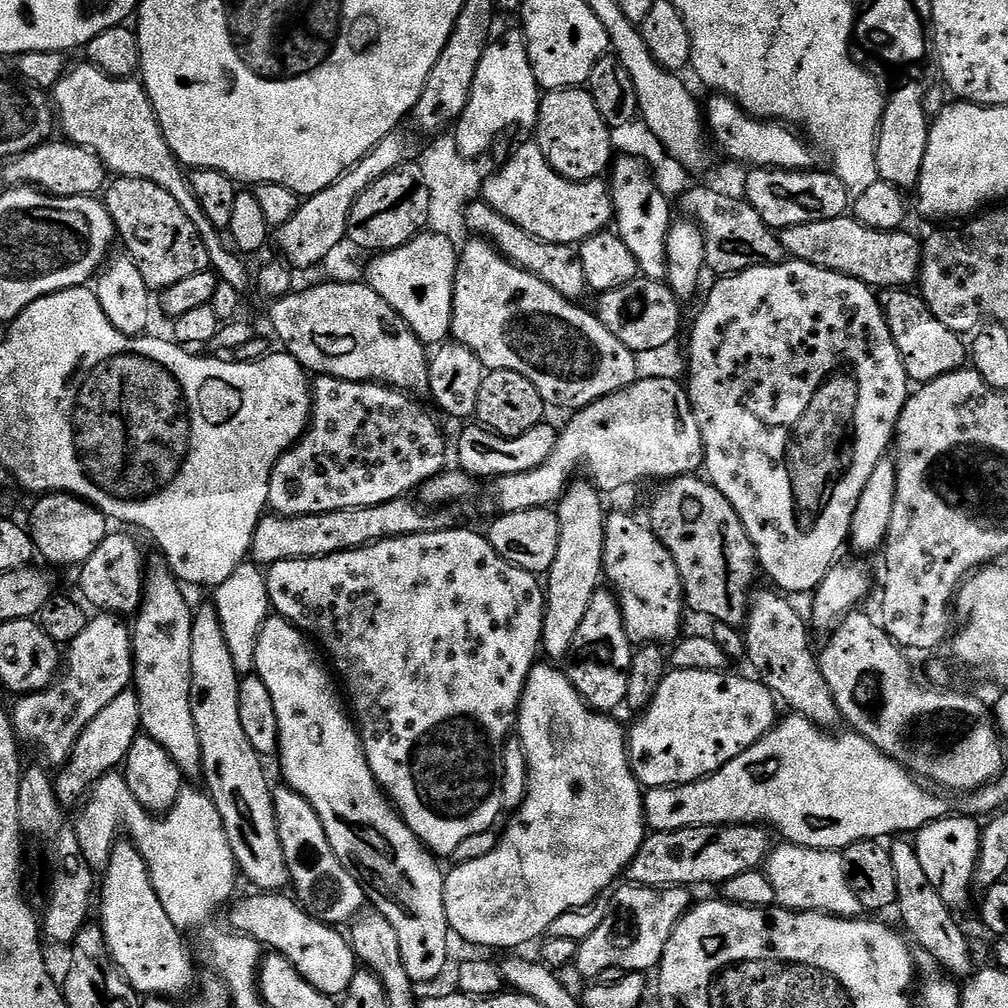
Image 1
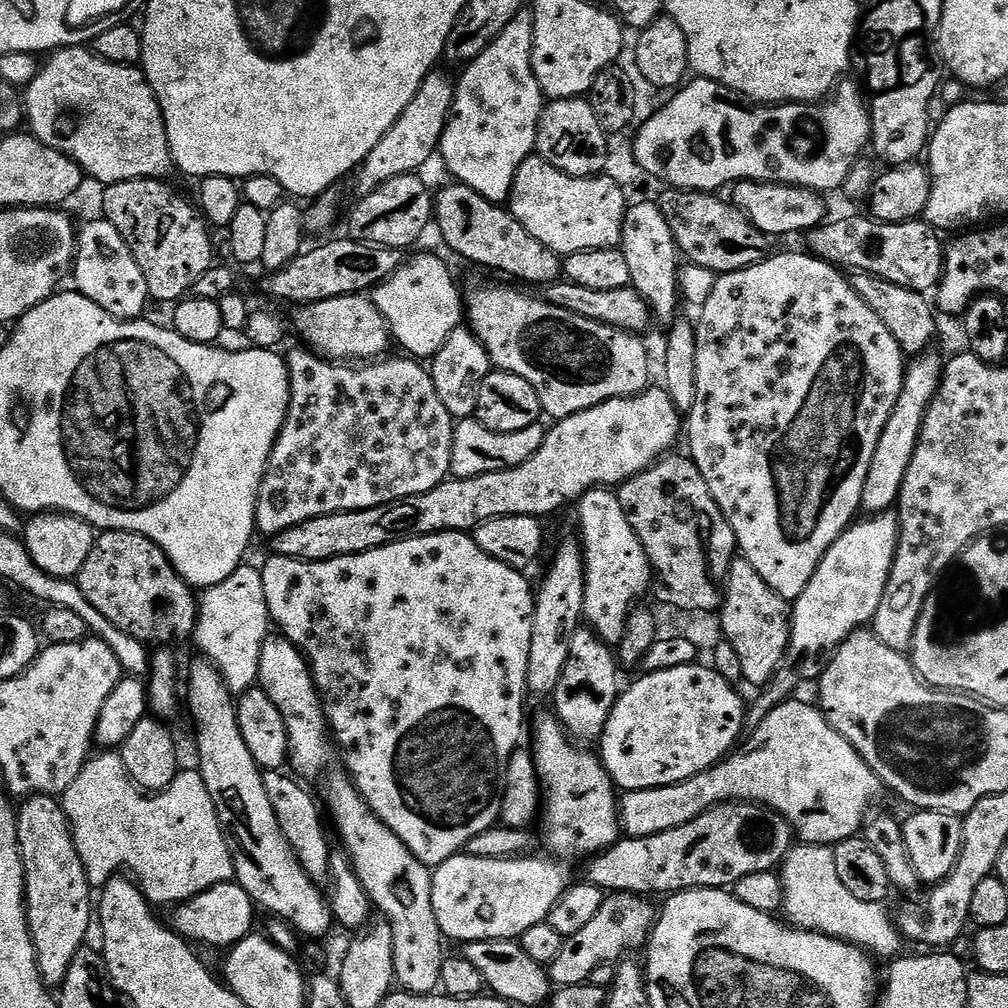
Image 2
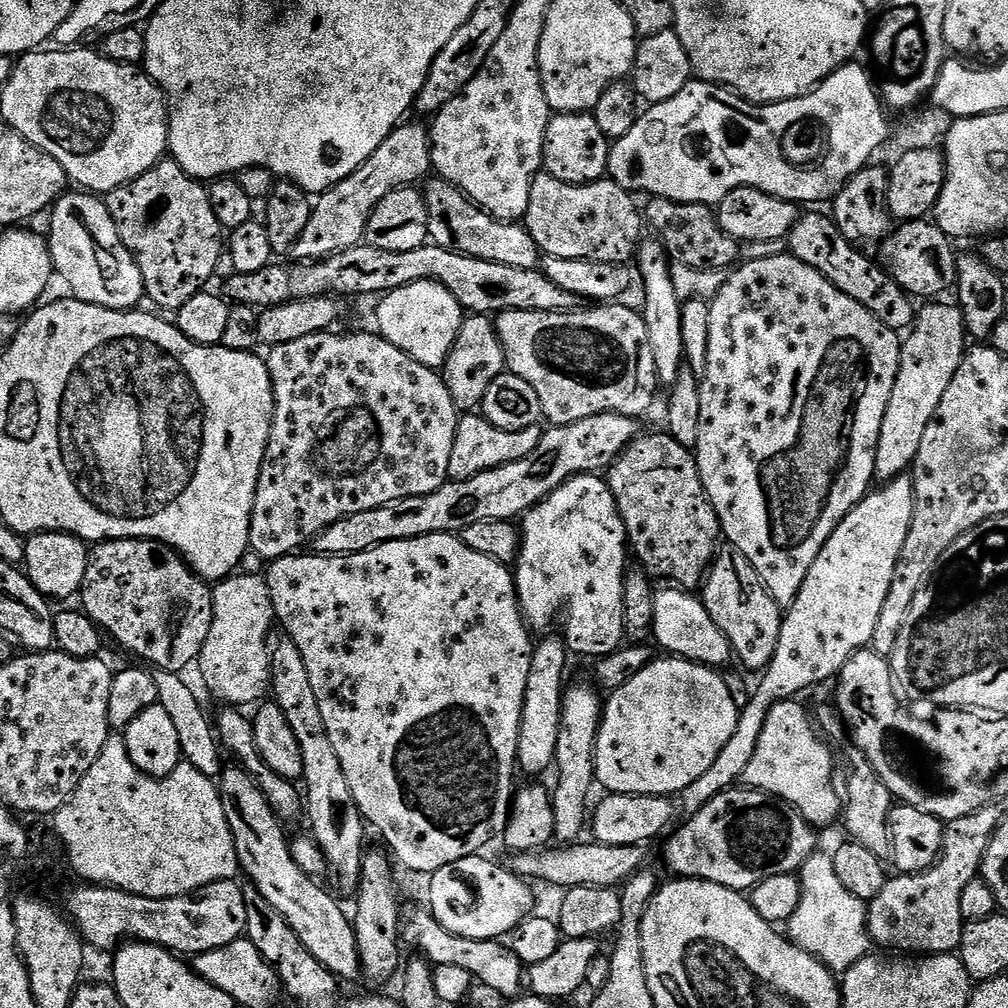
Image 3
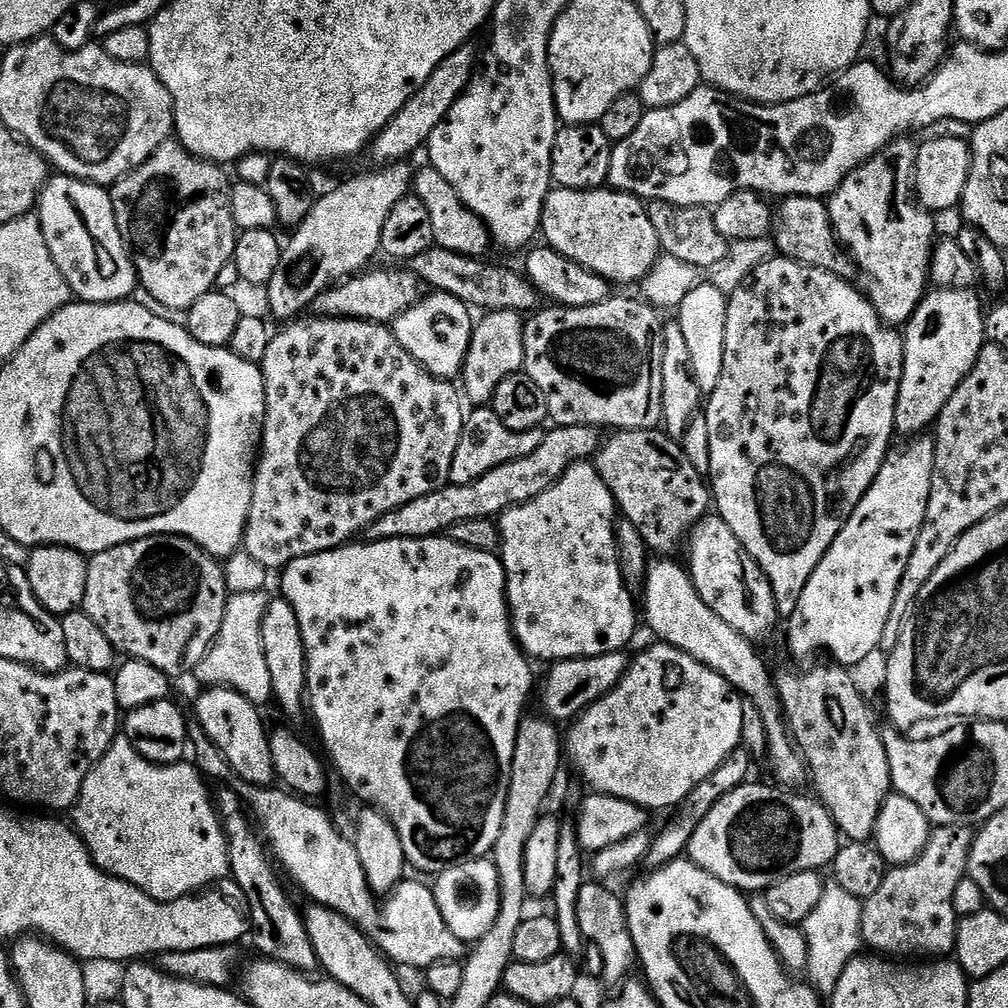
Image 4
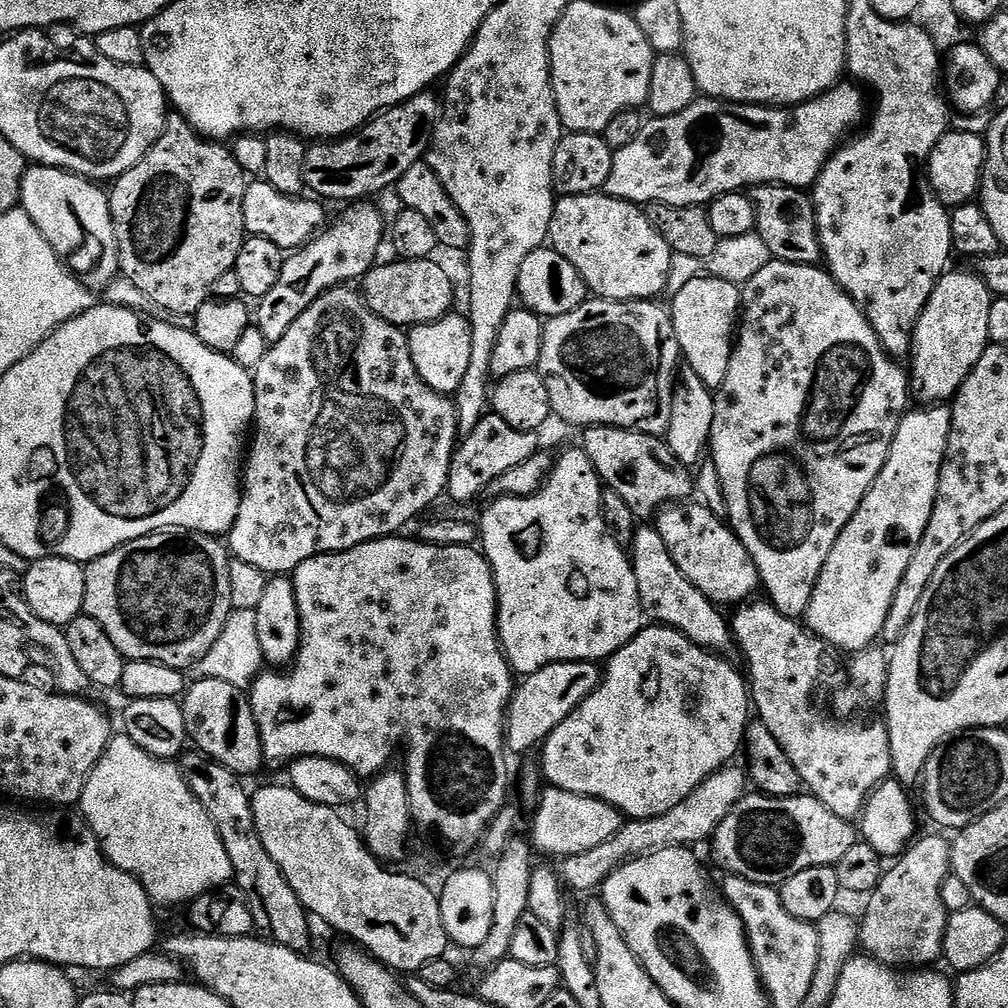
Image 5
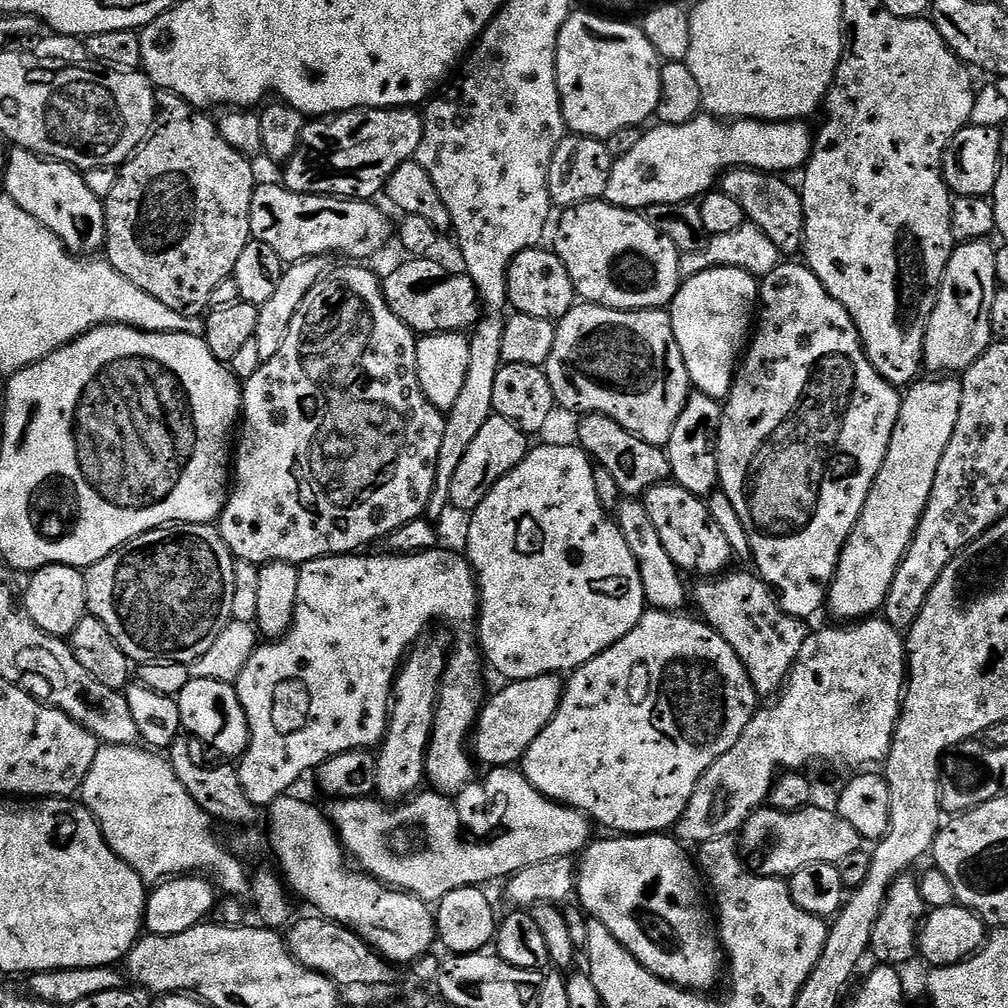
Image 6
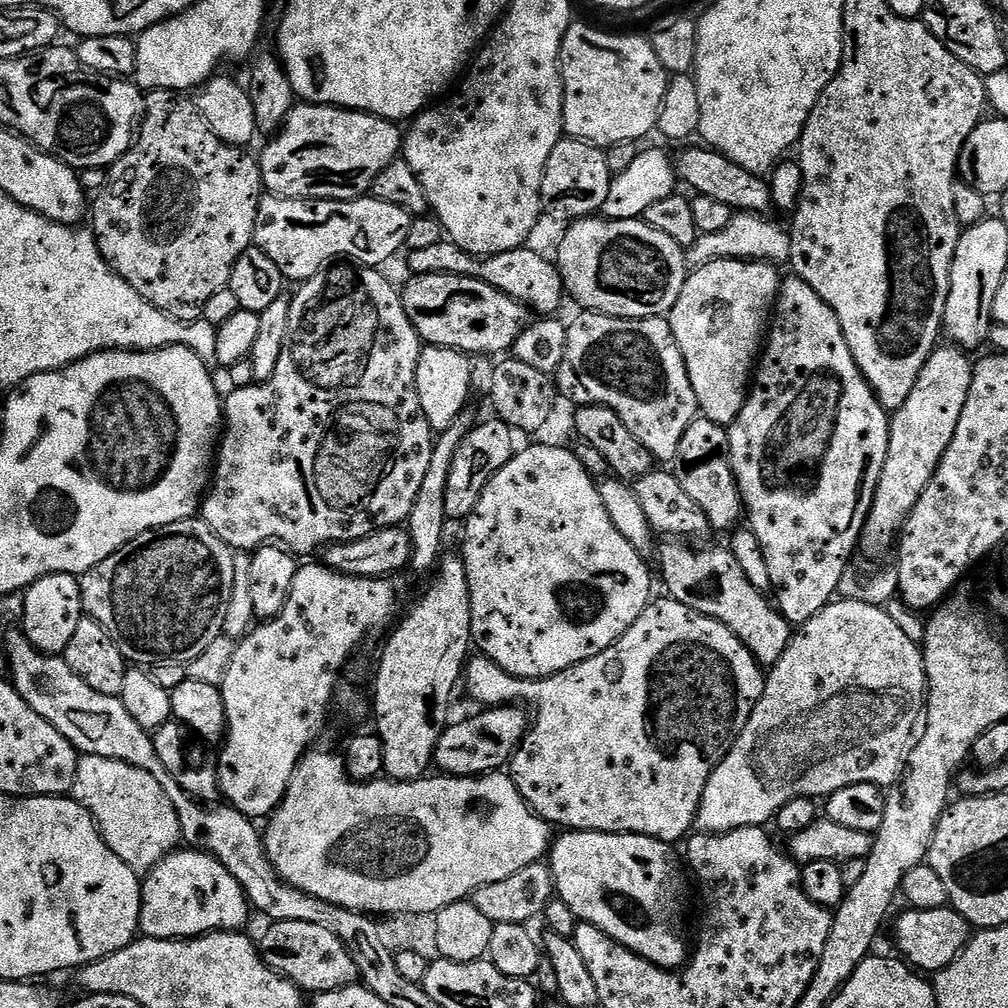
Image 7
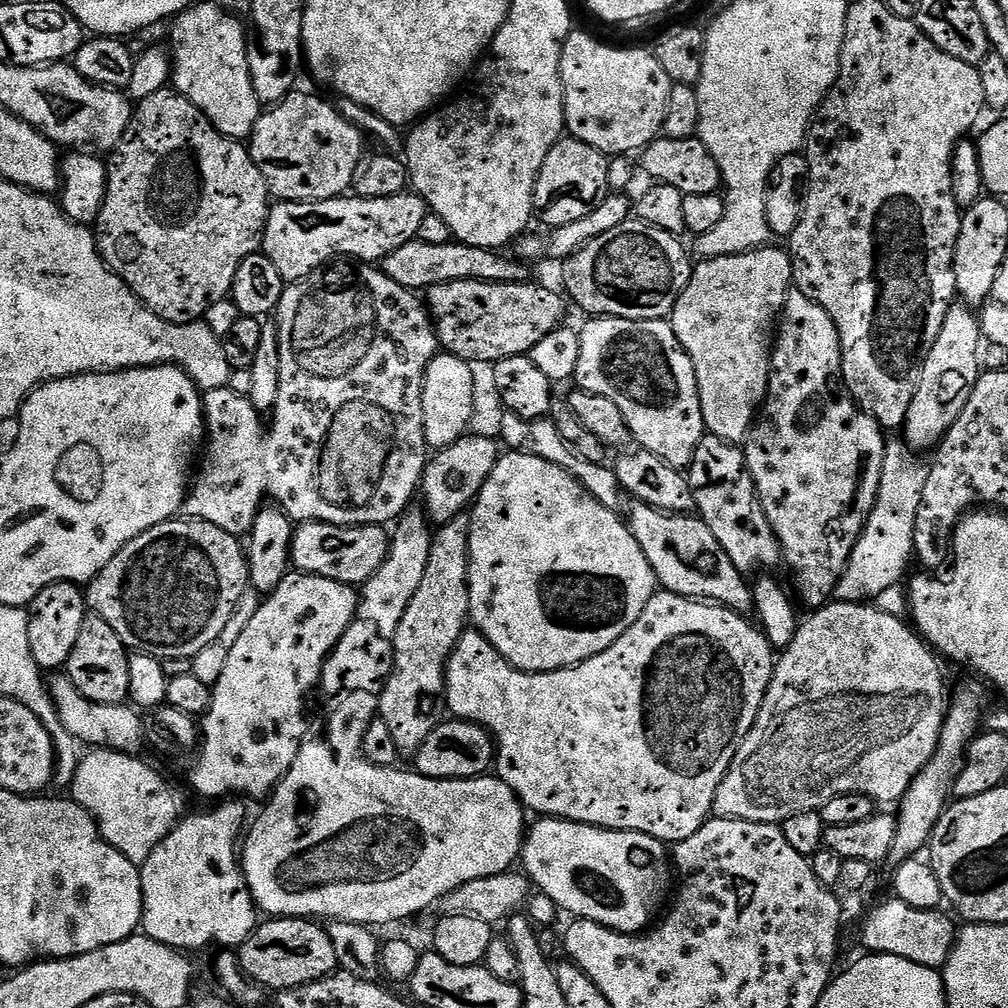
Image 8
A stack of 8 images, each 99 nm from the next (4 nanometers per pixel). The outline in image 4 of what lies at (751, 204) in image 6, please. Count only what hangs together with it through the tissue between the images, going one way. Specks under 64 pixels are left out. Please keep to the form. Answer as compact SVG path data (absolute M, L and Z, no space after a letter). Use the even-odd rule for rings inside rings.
M785 196L775 205L770 239L783 259L793 260L840 276L846 281L857 275L852 257L844 251L829 220L828 205L819 196Z

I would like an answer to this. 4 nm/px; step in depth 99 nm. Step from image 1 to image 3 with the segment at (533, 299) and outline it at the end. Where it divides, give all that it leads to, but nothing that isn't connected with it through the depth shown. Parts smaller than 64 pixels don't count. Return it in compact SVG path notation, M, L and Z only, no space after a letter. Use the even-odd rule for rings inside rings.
M604 302L599 306L584 306L575 312L531 312L530 310L510 310L499 313L494 320L497 337L504 351L504 363L507 371L513 372L518 378L526 378L534 390L538 390L538 402L544 411L543 419L549 420L549 425L573 424L582 418L590 418L603 412L617 412L623 416L641 418L652 408L656 400L656 367L654 366L654 350L650 350L650 337L646 334L646 322L639 311L627 308L624 302Z

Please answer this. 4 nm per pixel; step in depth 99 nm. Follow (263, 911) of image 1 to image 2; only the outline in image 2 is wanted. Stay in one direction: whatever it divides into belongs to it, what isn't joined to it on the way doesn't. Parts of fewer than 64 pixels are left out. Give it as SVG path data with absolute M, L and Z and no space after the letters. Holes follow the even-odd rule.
M229 882L206 890L195 896L193 900L175 905L173 912L176 912L172 920L170 919L173 932L177 932L179 936L196 946L209 944L212 948L227 950L242 938L253 935L252 923L256 920L258 908L252 903L250 894L246 894L242 885Z

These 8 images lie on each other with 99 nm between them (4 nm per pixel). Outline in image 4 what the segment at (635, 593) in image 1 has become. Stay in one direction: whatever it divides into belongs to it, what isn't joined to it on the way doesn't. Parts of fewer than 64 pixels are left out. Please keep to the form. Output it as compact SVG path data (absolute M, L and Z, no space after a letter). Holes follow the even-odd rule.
M592 462L570 466L542 495L500 513L498 555L504 564L508 615L516 641L533 661L601 656L629 647L636 620L638 624L638 608L632 605L633 593L622 582L618 566L614 529L617 516L616 499Z

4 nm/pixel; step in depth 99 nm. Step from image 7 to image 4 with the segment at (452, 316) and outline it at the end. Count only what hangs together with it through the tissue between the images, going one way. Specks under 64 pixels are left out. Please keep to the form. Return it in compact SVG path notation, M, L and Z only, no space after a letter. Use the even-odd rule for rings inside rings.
M384 268L381 272L365 271L339 284L333 284L318 298L314 298L311 311L320 318L334 320L369 320L372 324L391 325L397 316L416 303L422 296L420 279L410 270L391 272ZM421 291L421 292L420 292Z

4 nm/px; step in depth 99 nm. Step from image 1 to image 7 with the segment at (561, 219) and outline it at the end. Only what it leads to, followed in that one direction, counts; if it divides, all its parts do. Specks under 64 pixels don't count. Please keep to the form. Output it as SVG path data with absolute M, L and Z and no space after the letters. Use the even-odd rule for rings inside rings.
M603 215L585 216L576 218L571 221L572 224L564 232L564 237L560 240L560 245L556 248L556 256L554 255L554 263L560 270L560 277L564 283L564 291L569 297L572 296L581 305L581 309L589 312L600 312L603 316L617 316L623 320L641 320L642 318L650 318L651 316L667 317L672 307L678 302L678 298L682 294L682 286L688 281L689 266L684 261L685 249L678 246L678 242L674 242L674 238L662 234L662 230L654 230L654 226L650 226L642 218L634 220L610 220Z

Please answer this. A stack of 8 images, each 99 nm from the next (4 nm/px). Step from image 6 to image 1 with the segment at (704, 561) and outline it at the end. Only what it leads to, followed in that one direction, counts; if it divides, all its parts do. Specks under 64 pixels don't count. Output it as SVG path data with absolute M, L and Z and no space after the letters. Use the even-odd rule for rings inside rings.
M753 591L748 606L748 619L742 625L745 657L752 663L755 679L771 690L777 701L789 704L797 716L805 716L811 724L825 730L835 729L842 717L826 678L820 673L817 653L812 652L812 640L808 637L810 624L800 617L800 612L791 604L787 595L779 591Z

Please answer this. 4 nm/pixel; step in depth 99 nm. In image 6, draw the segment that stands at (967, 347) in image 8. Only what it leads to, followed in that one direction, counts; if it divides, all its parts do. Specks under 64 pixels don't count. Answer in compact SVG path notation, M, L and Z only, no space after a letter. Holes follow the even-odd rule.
M956 378L924 379L917 379L903 393L898 410L898 422L894 426L894 434L890 438L890 446L882 462L882 470L878 470L874 478L874 486L866 498L866 506L862 506L862 514L854 530L849 534L843 550L840 551L836 577L832 580L826 601L827 611L832 611L840 619L837 621L859 622L865 618L875 617L883 609L886 594L890 590L890 582L894 582L894 574L902 558L907 554L918 522L926 510L926 502L930 502L930 490L934 490L934 474L938 474L938 462L942 462L942 454L946 454L946 446L950 446L954 426L958 426L958 409L962 406L960 380Z

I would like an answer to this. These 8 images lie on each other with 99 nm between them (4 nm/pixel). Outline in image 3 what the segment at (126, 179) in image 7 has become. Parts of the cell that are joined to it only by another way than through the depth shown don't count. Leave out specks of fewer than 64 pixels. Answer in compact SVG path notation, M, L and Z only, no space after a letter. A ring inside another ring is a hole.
M158 161L146 174L107 193L106 203L142 274L144 295L153 305L181 308L209 287L208 279L215 277L218 258L226 248L226 232L214 214L208 188L186 174L178 161Z

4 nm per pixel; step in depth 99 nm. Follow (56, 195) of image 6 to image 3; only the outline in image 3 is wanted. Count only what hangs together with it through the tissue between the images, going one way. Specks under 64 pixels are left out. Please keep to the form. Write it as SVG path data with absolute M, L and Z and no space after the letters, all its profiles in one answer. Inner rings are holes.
M72 190L60 197L50 209L52 225L46 231L55 275L68 283L73 297L87 304L126 312L145 299L144 279L110 214L99 195Z

